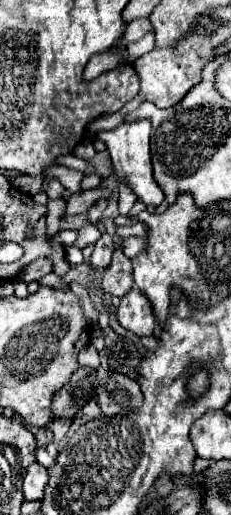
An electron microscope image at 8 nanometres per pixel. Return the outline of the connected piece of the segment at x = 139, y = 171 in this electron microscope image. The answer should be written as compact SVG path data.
M140 119L134 123L122 123L110 131L98 131L98 139L102 139L108 147L108 153L112 157L114 173L118 181L126 181L138 199L142 199L146 205L160 205L164 201L164 193L156 185L152 177L152 163L150 163L150 119Z

